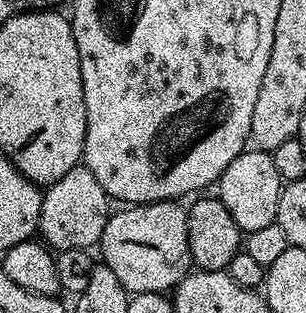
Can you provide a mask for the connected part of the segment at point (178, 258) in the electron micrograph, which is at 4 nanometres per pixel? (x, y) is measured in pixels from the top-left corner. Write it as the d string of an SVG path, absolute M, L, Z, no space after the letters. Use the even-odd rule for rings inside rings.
M176 200L132 204L109 213L98 243L103 265L118 276L129 295L171 291L193 269L188 243L188 211Z

